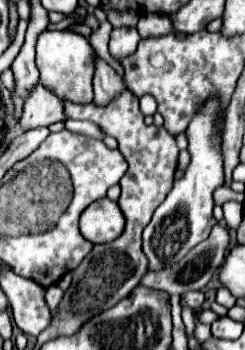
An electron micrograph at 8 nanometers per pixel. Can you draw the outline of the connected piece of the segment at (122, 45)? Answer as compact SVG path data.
M125 26L113 28L111 40L109 40L109 52L111 52L111 56L115 56L119 60L123 56L133 54L139 40L141 40L141 36L139 36L137 28L129 28L129 30L125 30Z

